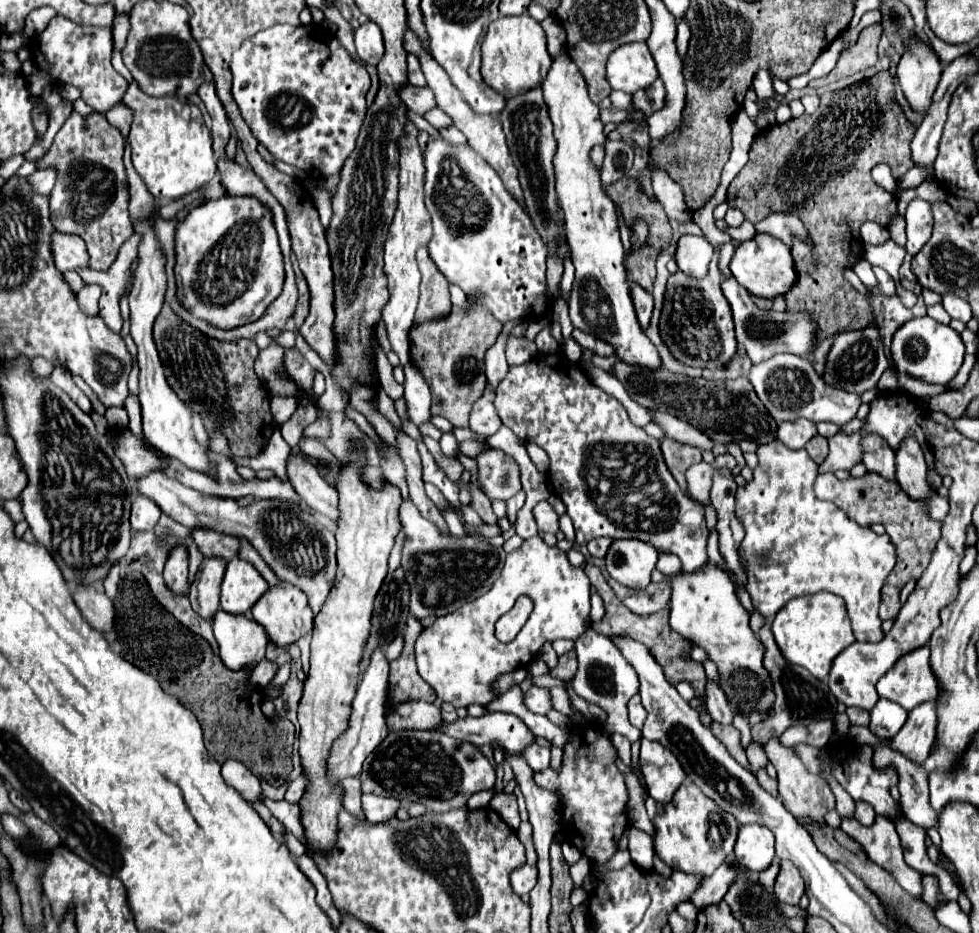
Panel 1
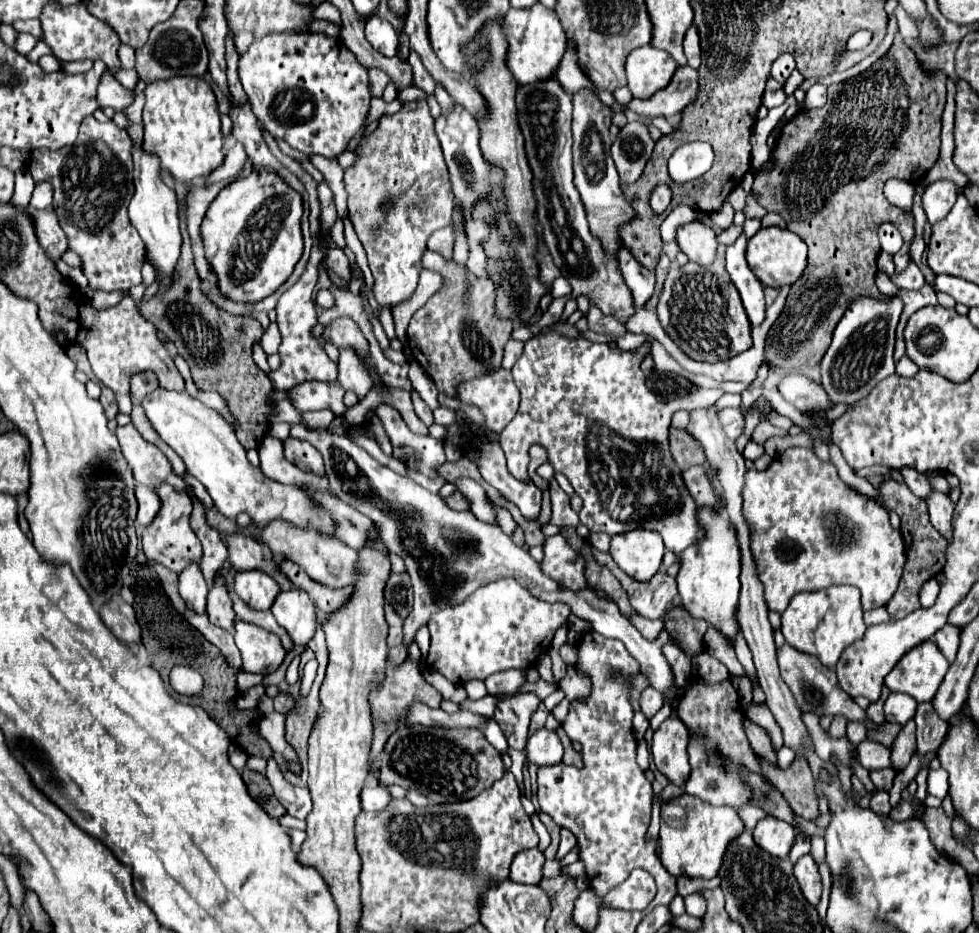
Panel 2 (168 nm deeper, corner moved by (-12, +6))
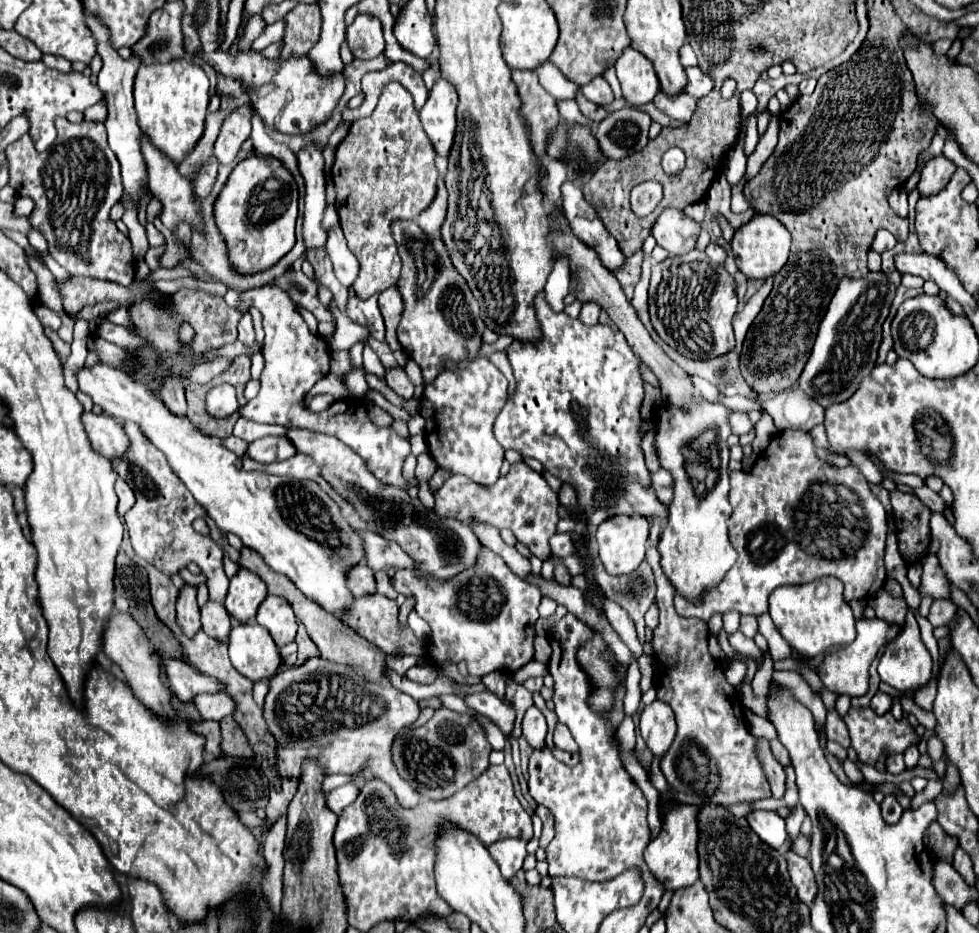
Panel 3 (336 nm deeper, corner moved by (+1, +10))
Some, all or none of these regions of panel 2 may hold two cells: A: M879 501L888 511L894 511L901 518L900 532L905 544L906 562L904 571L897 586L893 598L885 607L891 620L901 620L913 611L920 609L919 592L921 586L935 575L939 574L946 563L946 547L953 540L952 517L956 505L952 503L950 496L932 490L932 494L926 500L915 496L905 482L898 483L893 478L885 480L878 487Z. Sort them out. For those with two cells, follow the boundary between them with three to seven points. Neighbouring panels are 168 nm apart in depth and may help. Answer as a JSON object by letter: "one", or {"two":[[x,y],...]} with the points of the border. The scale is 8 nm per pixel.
{"A":{"two":[[926,500],[930,522],[947,542]]}}

